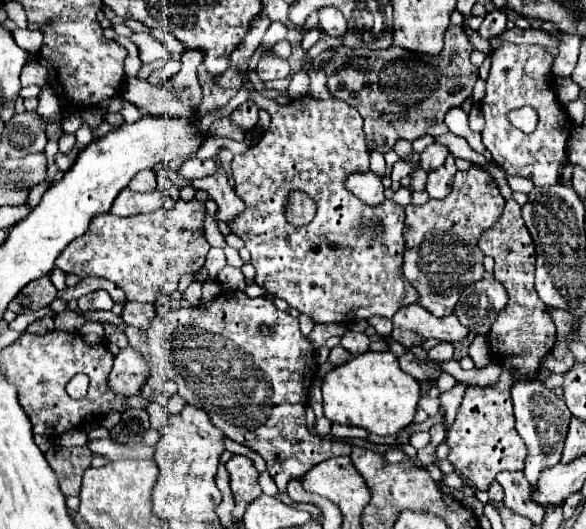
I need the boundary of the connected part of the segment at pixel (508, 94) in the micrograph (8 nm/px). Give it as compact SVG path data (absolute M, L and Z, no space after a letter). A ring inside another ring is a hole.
M502 42L502 46L496 48L496 52L492 54L492 68L490 68L490 74L486 78L486 106L484 106L484 98L480 102L482 116L486 120L484 130L482 130L482 142L484 142L486 150L492 154L492 160L496 164L500 164L508 174L528 178L536 186L558 184L560 162L566 154L566 144L570 138L568 114L566 114L566 110L562 110L560 102L556 100L552 84L546 80L546 72L552 68L552 62L554 62L554 58L542 46L516 46L510 42ZM522 106L532 106L534 110L538 110L540 122L532 134L524 134L522 130L514 128L512 122L508 120L508 112L512 112L514 108L522 108Z

